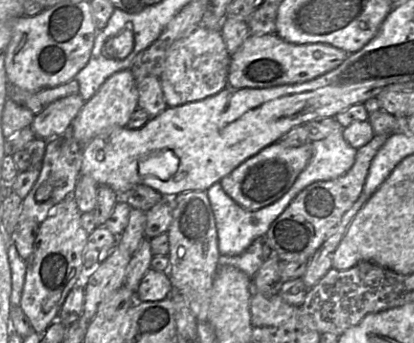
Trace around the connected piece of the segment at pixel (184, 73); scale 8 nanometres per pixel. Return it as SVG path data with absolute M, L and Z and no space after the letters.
M199 25L190 35L174 42L169 48L163 71L159 77L168 107L203 100L228 86L231 54L222 33Z

